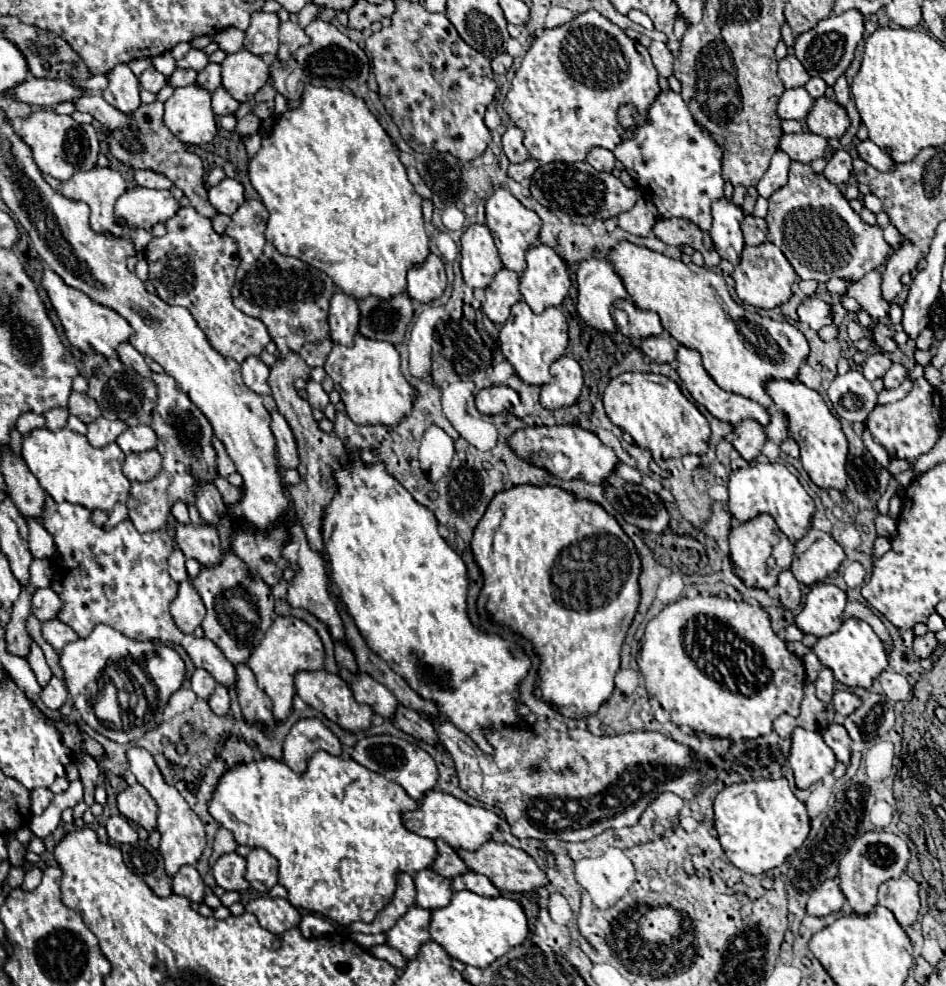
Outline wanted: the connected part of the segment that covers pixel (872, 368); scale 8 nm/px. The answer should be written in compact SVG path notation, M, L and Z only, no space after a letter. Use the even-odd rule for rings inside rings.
M875 353L863 363L863 375L869 381L875 381L877 377L883 377L889 367L891 367L891 359L885 353Z

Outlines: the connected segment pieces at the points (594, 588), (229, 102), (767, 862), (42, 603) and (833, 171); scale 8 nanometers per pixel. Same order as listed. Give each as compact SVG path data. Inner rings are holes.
M517 485L511 487L507 491L501 491L493 497L493 501L489 503L485 515L481 517L481 521L475 527L473 539L471 539L471 551L475 557L477 567L481 569L483 575L483 589L481 589L481 601L485 601L485 611L491 615L491 621L503 627L509 627L513 633L519 633L521 637L529 639L533 645L535 655L539 657L539 669L537 669L537 677L539 677L539 687L535 689L535 695L539 699L543 699L551 709L559 711L563 717L569 719L583 719L589 717L593 713L597 713L597 709L611 697L613 693L613 677L619 671L619 653L621 653L621 645L625 641L627 629L635 617L637 605L639 605L639 569L641 569L641 561L637 555L637 549L633 545L633 541L625 535L625 531L619 527L619 523L597 503L593 501L585 501L585 499L577 499L575 495L559 489L559 487L539 487L539 485Z
M219 87L213 91L211 107L213 107L213 113L217 117L223 117L223 115L233 115L239 109L239 103L223 87Z
M785 777L727 785L713 801L715 827L725 857L745 873L759 875L779 867L809 835L809 817Z
M47 587L47 589L37 589L33 595L33 605L31 605L31 613L39 619L39 621L51 621L57 619L57 613L61 611L63 601L59 599L59 595Z
M837 149L831 157L831 161L827 163L823 175L829 179L829 181L835 181L835 185L841 185L841 183L847 183L849 175L851 175L851 169L853 169L853 159L847 151L843 149Z

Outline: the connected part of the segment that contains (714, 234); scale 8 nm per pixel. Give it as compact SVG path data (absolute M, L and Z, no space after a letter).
M719 199L713 205L713 225L711 225L711 239L715 245L715 251L721 255L721 259L731 261L733 265L739 265L741 251L745 247L743 233L739 229L739 221L743 221L743 211L733 205L731 201Z

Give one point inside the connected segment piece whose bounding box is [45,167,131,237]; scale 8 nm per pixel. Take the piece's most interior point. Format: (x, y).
(99, 188)

